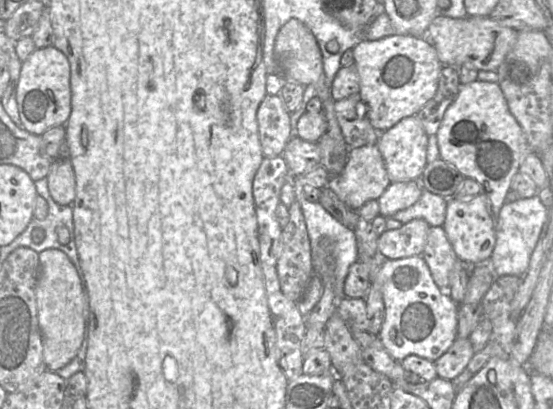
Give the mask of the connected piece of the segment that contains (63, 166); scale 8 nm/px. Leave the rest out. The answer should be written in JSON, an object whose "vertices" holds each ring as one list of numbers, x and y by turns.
{"vertices":[[55,159,46,178,53,200,63,206,72,206,75,199,75,174,70,160]]}

